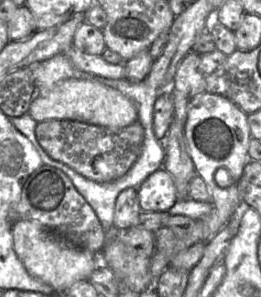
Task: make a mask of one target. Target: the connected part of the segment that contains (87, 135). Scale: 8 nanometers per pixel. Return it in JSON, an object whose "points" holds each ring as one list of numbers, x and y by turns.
{"points":[[46,120,36,127,36,137,44,151,84,177,110,182,124,176,140,157,145,130,139,121,125,127,106,127,75,120]]}

